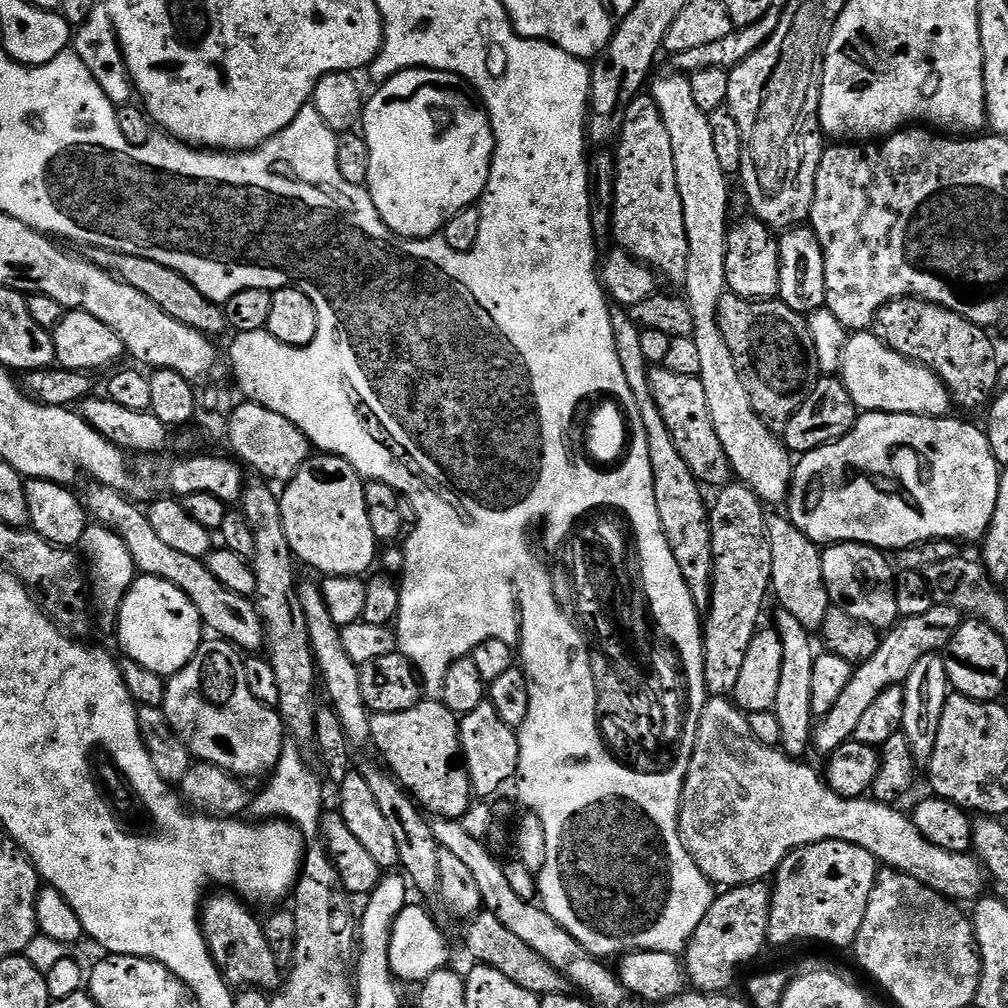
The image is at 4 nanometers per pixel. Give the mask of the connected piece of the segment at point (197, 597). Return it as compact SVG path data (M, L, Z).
M93 483L91 487L88 497L85 495L82 500L89 517L95 523L101 524L103 528L108 528L111 532L119 534L122 542L126 542L131 557L136 563L137 573L160 577L164 581L178 586L195 603L205 627L216 631L213 633L219 639L227 640L229 644L236 645L237 648L248 654L259 653L265 647L264 620L260 617L259 608L249 597L234 594L234 590L226 590L210 574L203 561L187 557L179 550L172 549L157 534L154 526L150 526L147 511L143 507L139 508L138 505L131 504L125 493L97 483Z

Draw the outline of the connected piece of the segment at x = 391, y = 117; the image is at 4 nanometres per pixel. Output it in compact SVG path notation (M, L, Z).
M411 68L405 72L399 72L394 78L383 81L377 88L380 89L373 96L371 93L367 97L362 121L362 135L370 150L370 174L366 187L382 222L386 222L386 226L390 226L390 230L394 234L398 234L405 240L424 240L429 238L428 236L434 235L435 232L437 235L443 229L445 220L458 214L464 208L473 207L483 197L484 188L488 185L492 155L496 149L496 139L492 133L492 119L474 99L473 93L469 91L468 81L449 72L435 72L432 68Z

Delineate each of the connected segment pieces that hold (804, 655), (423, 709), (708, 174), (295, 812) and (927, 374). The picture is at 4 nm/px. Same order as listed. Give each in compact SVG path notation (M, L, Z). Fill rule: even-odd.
M777 611L774 627L782 642L782 678L778 678L778 698L774 709L778 727L782 729L780 748L784 755L804 758L814 744L814 713L812 711L812 687L814 686L814 662L818 655L812 649L813 633L794 618L794 614Z
M421 699L410 710L398 714L375 713L371 743L384 755L387 771L425 813L445 820L459 820L472 807L472 779L460 749L460 720L457 713L439 699Z
M668 70L665 76L658 76L651 81L650 95L662 114L662 120L666 122L666 132L670 134L670 146L674 146L674 170L678 182L678 194L682 194L682 214L686 218L686 242L688 243L686 270L682 277L685 292L683 295L687 299L688 309L692 314L692 329L698 342L698 359L702 362L699 377L706 386L706 398L710 401L710 414L714 418L714 430L718 430L718 438L726 450L728 461L732 463L735 479L752 488L756 497L765 505L783 505L792 491L793 453L788 451L783 439L777 433L776 436L772 433L775 431L770 427L768 421L762 419L754 410L750 394L738 374L734 354L730 354L730 346L726 346L726 338L722 338L722 330L720 329L720 299L728 287L726 250L728 249L730 227L730 219L728 220L730 177L724 173L718 162L718 154L714 151L714 138L710 135L709 113L698 110L698 105L694 103L689 77L675 70Z
M288 742L284 745L284 752L280 755L280 761L276 763L276 769L270 773L267 779L268 785L251 801L251 815L256 818L275 818L289 824L295 824L301 837L319 837L321 835L320 822L324 818L326 805L324 805L324 784L321 773L311 768L304 761L304 756L295 748L295 743Z
M871 331L857 332L849 337L849 344L844 348L842 365L844 373L842 379L850 398L856 404L857 409L864 412L905 412L915 416L942 416L947 417L951 408L954 408L952 393L947 386L936 377L928 368L915 364L913 360L907 360L902 354L890 350Z

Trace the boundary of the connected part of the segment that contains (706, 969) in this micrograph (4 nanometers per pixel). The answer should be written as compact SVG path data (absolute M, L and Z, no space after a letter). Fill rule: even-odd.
M764 882L755 884L740 884L737 888L729 888L721 891L713 899L712 905L706 910L706 918L698 922L698 930L694 930L692 941L689 942L686 951L682 956L682 967L686 973L686 980L697 992L723 992L727 993L728 988L736 980L743 964L756 960L763 950L764 944L769 943L768 919L772 909L772 888Z

